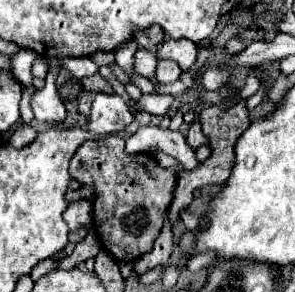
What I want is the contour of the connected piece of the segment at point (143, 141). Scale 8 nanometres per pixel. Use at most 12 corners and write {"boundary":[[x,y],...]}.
{"boundary":[[159,126],[139,128],[127,154],[165,152],[185,170],[199,162],[181,132]]}

